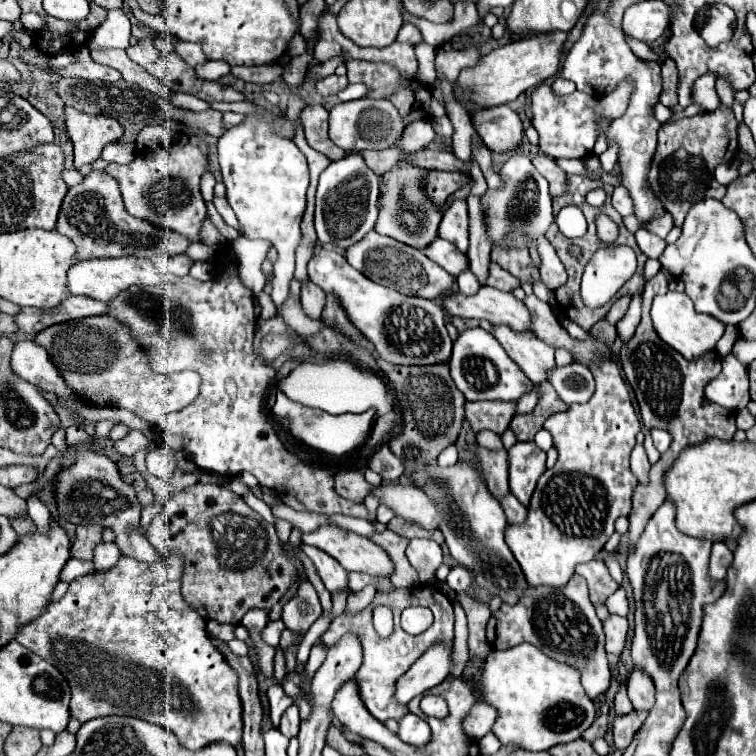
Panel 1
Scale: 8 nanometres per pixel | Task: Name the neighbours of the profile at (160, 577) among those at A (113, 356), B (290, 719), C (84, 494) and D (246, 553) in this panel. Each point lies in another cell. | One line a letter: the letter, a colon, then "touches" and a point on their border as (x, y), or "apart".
A: apart
B: apart
C: touches (139, 559)
D: touches (180, 585)

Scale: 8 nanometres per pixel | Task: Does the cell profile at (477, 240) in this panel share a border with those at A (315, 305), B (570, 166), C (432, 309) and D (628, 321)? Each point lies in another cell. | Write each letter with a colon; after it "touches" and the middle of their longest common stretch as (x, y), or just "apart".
A: apart
B: apart
C: apart
D: apart

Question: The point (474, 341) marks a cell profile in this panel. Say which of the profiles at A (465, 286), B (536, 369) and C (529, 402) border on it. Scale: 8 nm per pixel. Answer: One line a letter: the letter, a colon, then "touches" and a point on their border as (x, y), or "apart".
A: apart
B: touches (512, 359)
C: touches (525, 393)

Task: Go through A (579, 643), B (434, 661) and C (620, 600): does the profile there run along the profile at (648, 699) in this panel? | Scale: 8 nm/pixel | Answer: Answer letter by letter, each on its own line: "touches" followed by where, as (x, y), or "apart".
A: apart
B: apart
C: apart

